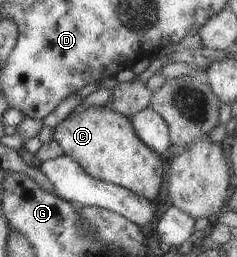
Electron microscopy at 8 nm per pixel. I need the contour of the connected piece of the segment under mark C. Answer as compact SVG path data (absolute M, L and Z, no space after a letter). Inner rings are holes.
M80 102L75 107L74 112L54 128L53 138L60 144L64 154L78 162L89 176L127 187L131 192L135 192L135 194L147 200L156 200L159 190L161 190L161 182L163 182L163 162L161 157L157 156L153 150L138 138L129 118L109 110L104 105L91 106L91 108L83 110Z

